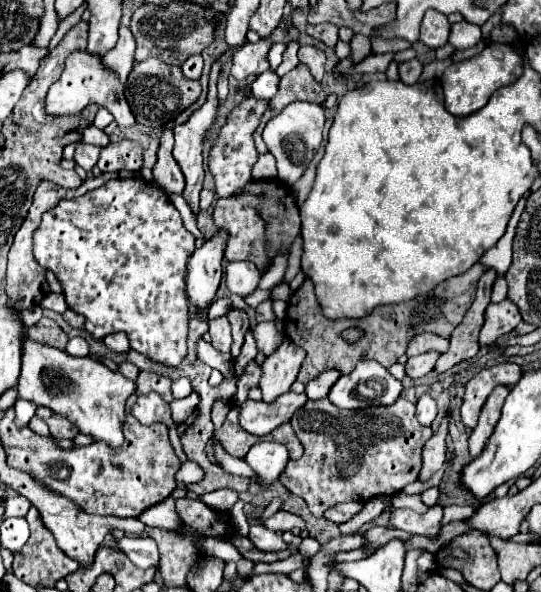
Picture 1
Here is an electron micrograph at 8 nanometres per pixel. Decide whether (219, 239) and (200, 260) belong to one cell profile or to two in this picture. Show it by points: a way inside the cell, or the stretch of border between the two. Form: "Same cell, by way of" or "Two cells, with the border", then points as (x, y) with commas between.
Same cell, by way of (208, 249)

